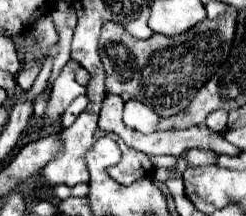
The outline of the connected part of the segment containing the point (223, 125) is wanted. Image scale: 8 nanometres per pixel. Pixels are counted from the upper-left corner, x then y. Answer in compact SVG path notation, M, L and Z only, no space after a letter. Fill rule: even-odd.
M217 111L217 113L211 113L205 121L205 125L209 129L227 129L227 111Z

